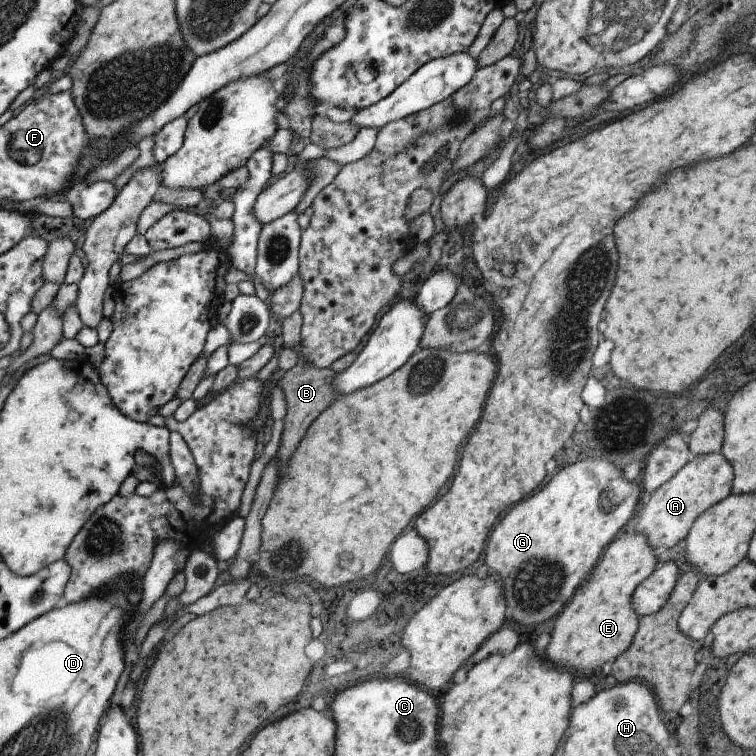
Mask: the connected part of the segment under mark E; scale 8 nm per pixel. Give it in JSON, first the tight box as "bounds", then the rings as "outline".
{"bounds":[544,531,656,675],"outline":[[[621,531],[605,548],[601,560],[593,566],[581,588],[577,588],[573,600],[569,600],[555,618],[544,660],[549,660],[553,666],[589,675],[607,660],[625,652],[639,620],[630,605],[630,598],[635,587],[653,572],[656,555],[641,533]]]}

